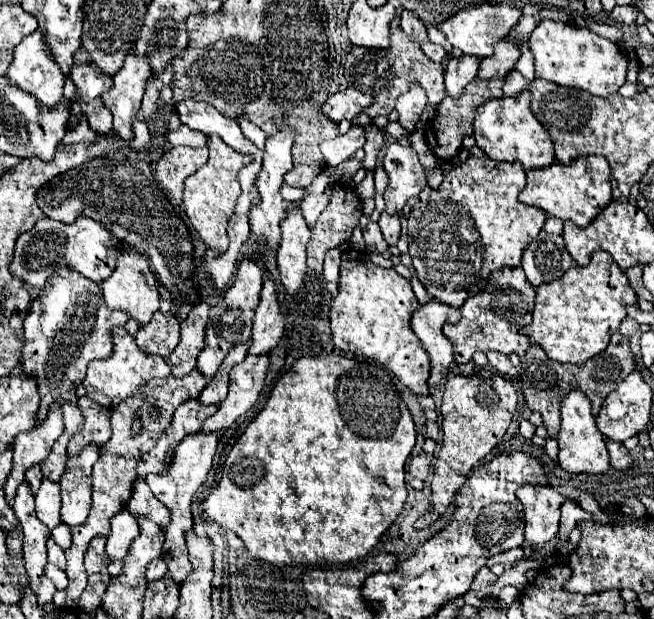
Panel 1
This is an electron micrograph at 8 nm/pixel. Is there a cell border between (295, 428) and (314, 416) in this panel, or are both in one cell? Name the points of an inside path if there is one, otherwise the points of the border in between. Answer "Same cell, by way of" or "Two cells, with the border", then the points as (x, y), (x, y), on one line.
Same cell, by way of (304, 422)

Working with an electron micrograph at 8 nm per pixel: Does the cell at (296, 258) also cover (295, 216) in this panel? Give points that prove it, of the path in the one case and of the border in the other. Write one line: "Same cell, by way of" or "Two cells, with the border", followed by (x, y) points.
Same cell, by way of (295, 237)

